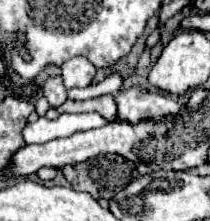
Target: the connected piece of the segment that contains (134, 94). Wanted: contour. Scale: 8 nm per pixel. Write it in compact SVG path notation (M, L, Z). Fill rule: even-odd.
M128 87L116 95L118 117L136 123L140 117L162 119L162 115L178 113L180 103L166 93L150 93L142 87Z

